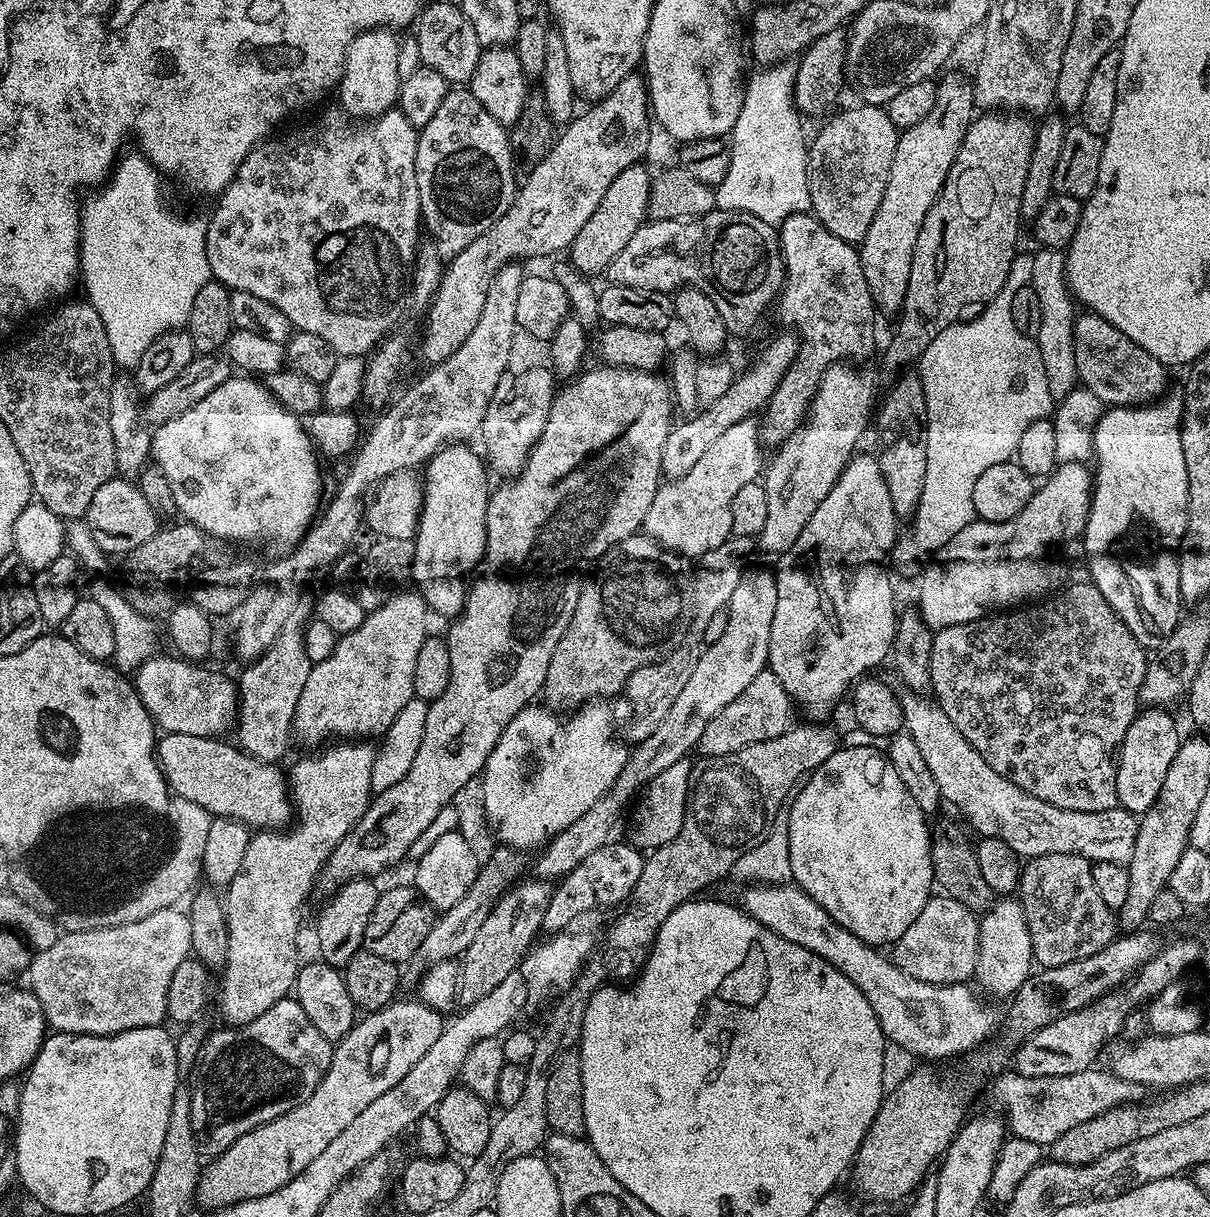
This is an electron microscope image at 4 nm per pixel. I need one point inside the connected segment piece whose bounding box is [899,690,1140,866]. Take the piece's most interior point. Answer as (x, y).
(998, 808)

